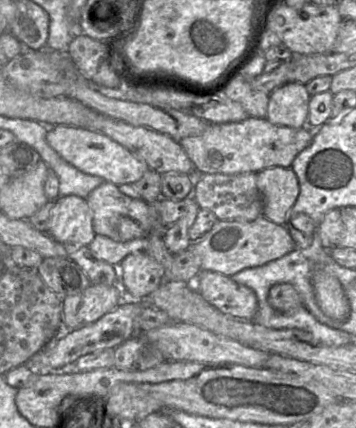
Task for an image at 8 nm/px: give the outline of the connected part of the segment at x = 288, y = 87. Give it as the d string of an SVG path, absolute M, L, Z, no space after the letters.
M286 82L269 94L266 118L275 125L291 128L308 126L310 97L305 84Z

